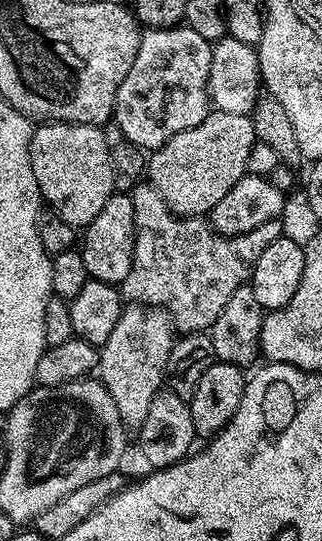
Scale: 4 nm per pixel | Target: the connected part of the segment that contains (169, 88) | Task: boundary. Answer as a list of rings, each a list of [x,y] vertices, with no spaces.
[[[186,27],[147,29],[139,38],[137,59],[129,75],[117,87],[114,124],[121,127],[125,139],[138,149],[154,151],[189,127],[205,119],[211,105],[207,93],[212,42]]]

